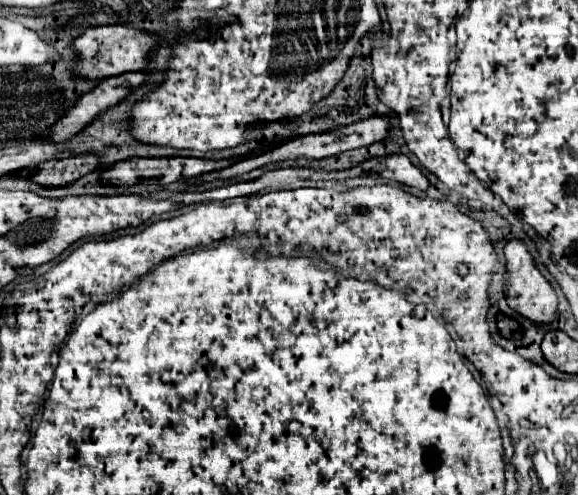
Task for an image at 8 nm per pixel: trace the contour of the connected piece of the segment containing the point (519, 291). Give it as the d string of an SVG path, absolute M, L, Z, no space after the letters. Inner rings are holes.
M517 238L509 240L505 244L505 260L507 260L507 286L505 286L507 304L515 312L523 314L525 318L529 318L533 322L539 322L539 324L551 322L555 318L555 310L557 310L557 296L555 296L555 290L549 284L549 280L535 266L535 260L529 254L525 242L517 240Z

